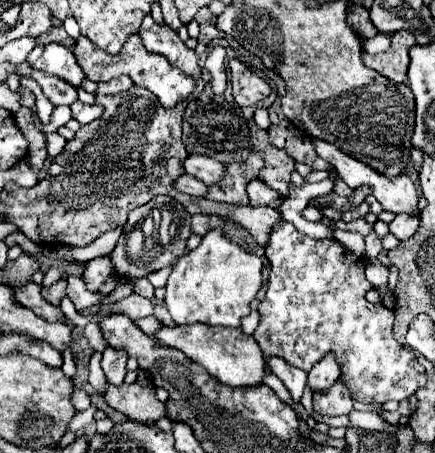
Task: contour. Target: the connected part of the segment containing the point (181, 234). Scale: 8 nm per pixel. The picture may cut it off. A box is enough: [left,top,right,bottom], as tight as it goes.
[111,196,191,278]

